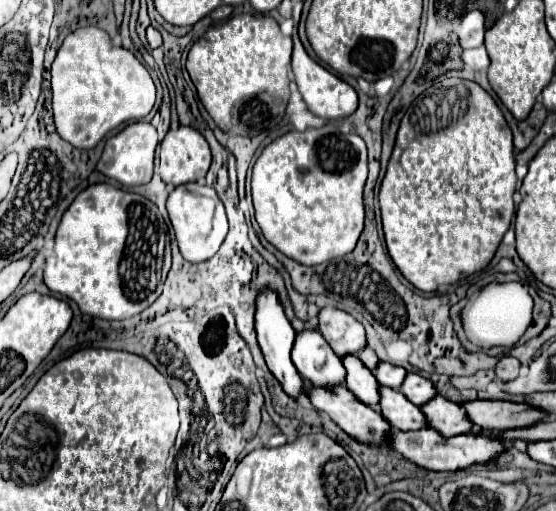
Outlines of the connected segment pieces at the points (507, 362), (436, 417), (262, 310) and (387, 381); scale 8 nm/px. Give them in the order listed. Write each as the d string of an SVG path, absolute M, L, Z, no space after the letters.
M503 356L499 362L497 362L497 368L495 368L495 372L497 372L497 378L501 378L501 380L505 380L505 382L509 382L509 380L515 380L517 378L517 372L519 372L519 360L517 358L513 358L513 356Z
M435 396L431 404L421 408L429 420L429 426L441 432L443 436L465 434L473 430L473 422L469 420L465 408L459 402L451 402L443 396Z
M263 290L257 298L257 312L255 312L255 330L257 330L257 342L263 350L263 356L265 356L265 362L271 370L271 374L279 380L279 384L283 386L285 392L289 392L291 398L299 398L299 396L305 396L305 382L301 380L301 376L297 376L297 368L293 368L293 362L291 362L291 348L293 348L293 340L295 340L295 332L289 324L289 320L285 318L285 312L283 312L283 306L277 298L277 294L273 290Z
M379 362L377 370L375 370L375 376L377 376L377 380L381 380L381 386L399 390L405 376L407 376L407 370L399 368L399 366L393 366L393 364L387 364L387 362Z

